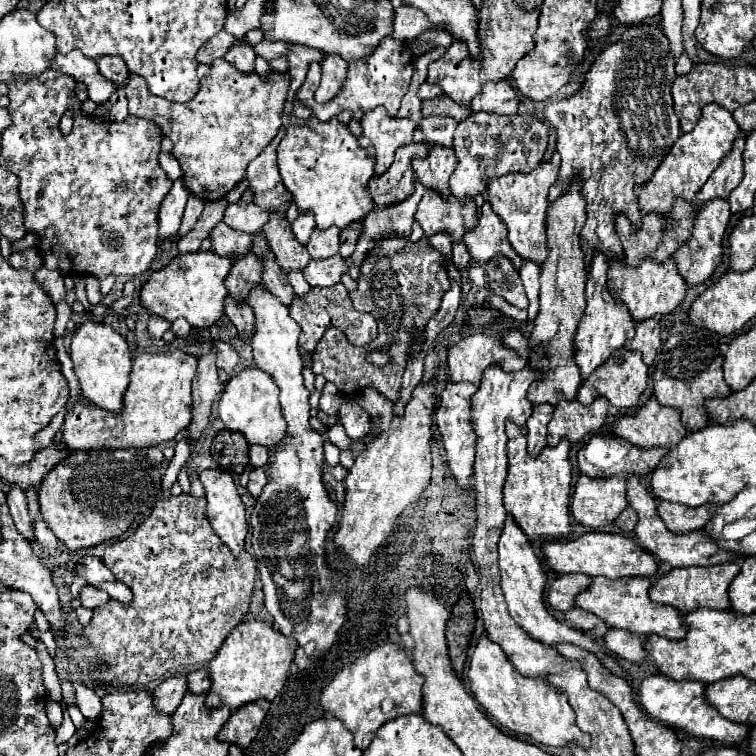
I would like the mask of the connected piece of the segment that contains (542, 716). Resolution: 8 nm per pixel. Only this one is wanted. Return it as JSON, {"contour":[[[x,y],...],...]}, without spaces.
{"contour":[[[480,635],[476,649],[470,659],[468,681],[478,703],[508,731],[530,735],[536,743],[550,747],[566,747],[570,741],[576,741],[580,747],[588,747],[588,733],[580,731],[574,721],[574,711],[568,705],[568,699],[560,689],[548,685],[542,677],[524,677],[514,671],[514,665],[508,661],[500,645]]]}

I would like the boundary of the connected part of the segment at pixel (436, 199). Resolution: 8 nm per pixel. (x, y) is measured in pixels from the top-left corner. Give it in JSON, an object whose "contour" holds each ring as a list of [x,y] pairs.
{"contour":[[[426,189],[422,201],[418,203],[416,219],[420,221],[424,235],[434,235],[448,231],[454,239],[462,241],[462,235],[476,225],[476,203],[474,201],[456,201],[456,197],[440,197]]]}

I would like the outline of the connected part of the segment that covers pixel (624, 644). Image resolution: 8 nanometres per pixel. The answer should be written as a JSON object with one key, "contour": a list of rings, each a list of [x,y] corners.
{"contour":[[[610,627],[608,633],[604,633],[604,645],[610,653],[624,657],[632,663],[640,663],[646,657],[646,651],[642,647],[644,635],[636,635],[636,633],[626,631],[626,629]]]}

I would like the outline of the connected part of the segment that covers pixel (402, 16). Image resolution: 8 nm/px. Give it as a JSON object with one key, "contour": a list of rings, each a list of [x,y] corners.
{"contour":[[[400,5],[394,9],[394,21],[392,21],[392,37],[402,41],[412,41],[420,33],[434,29],[428,17],[410,5]]]}

